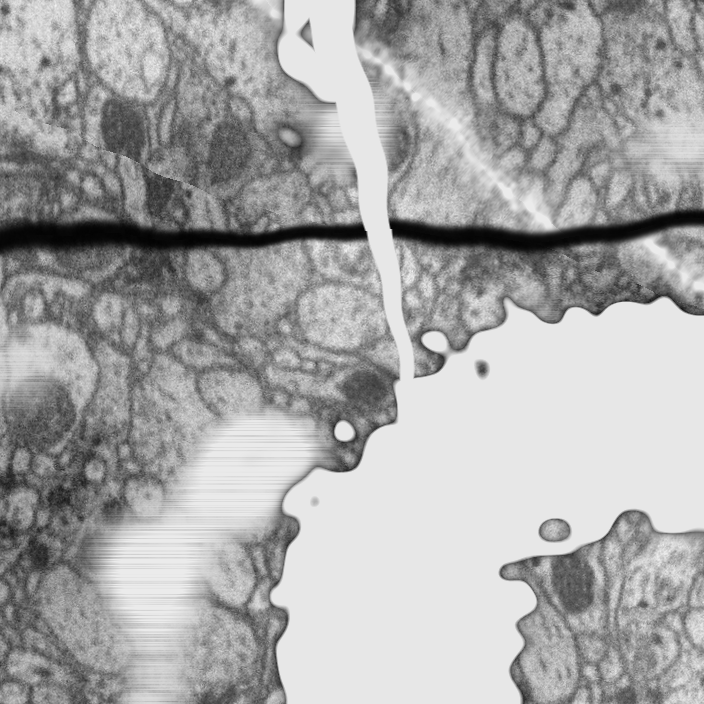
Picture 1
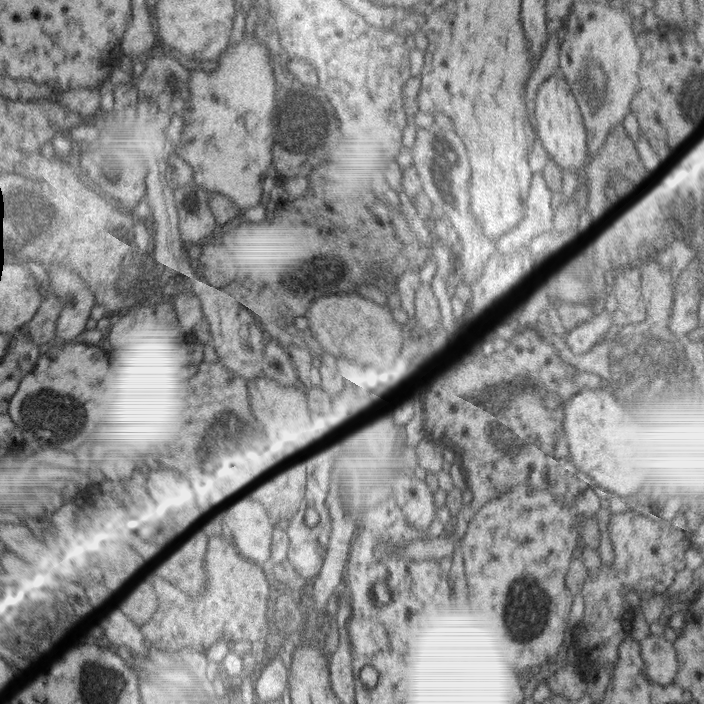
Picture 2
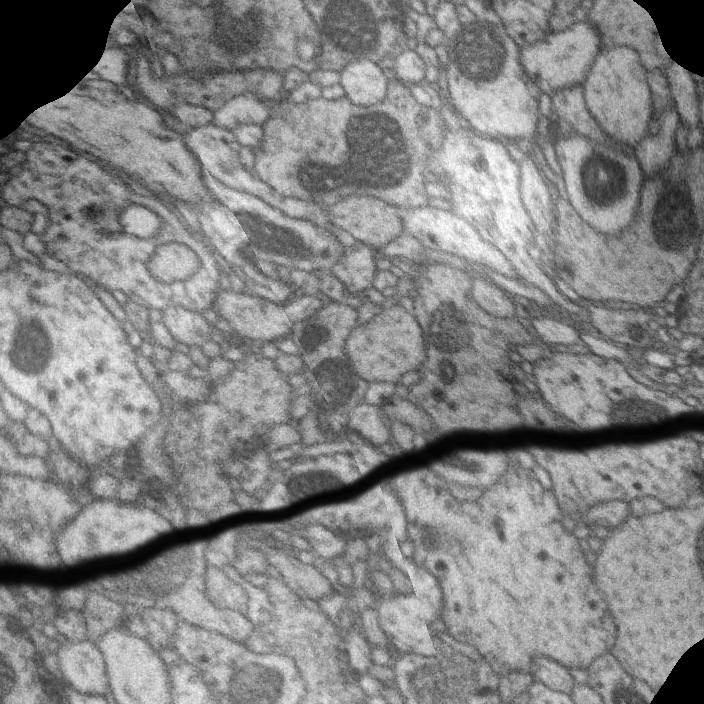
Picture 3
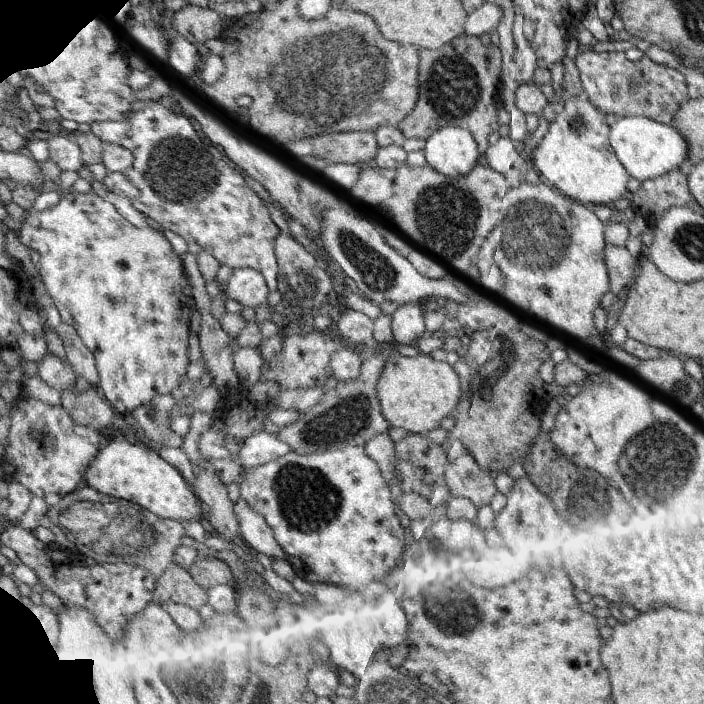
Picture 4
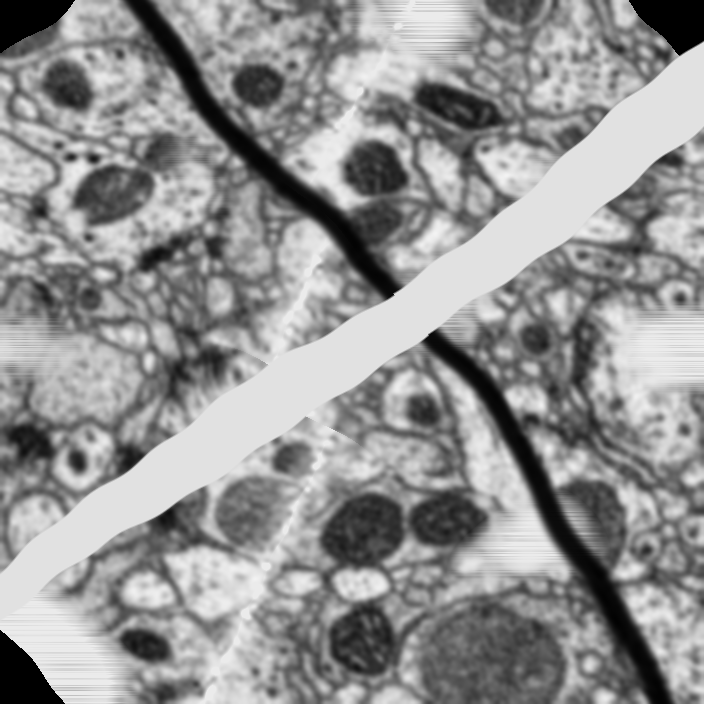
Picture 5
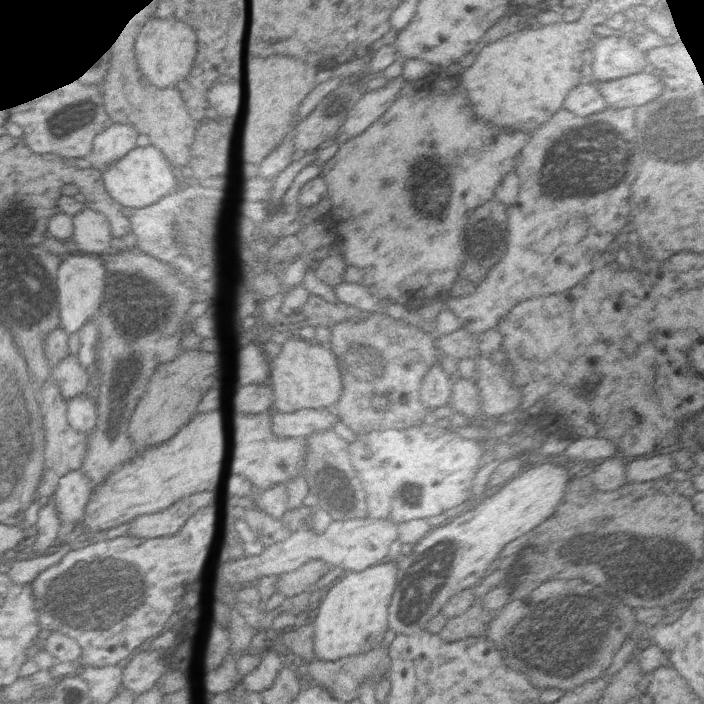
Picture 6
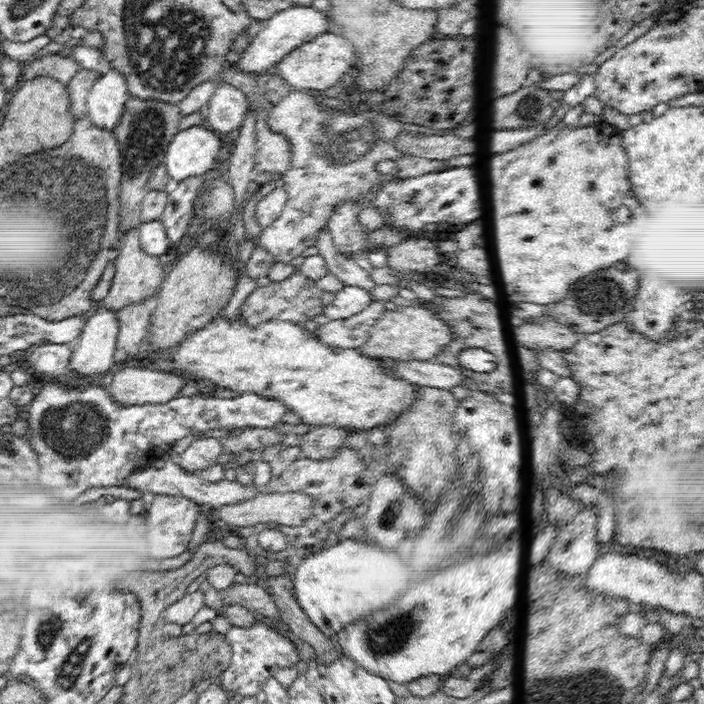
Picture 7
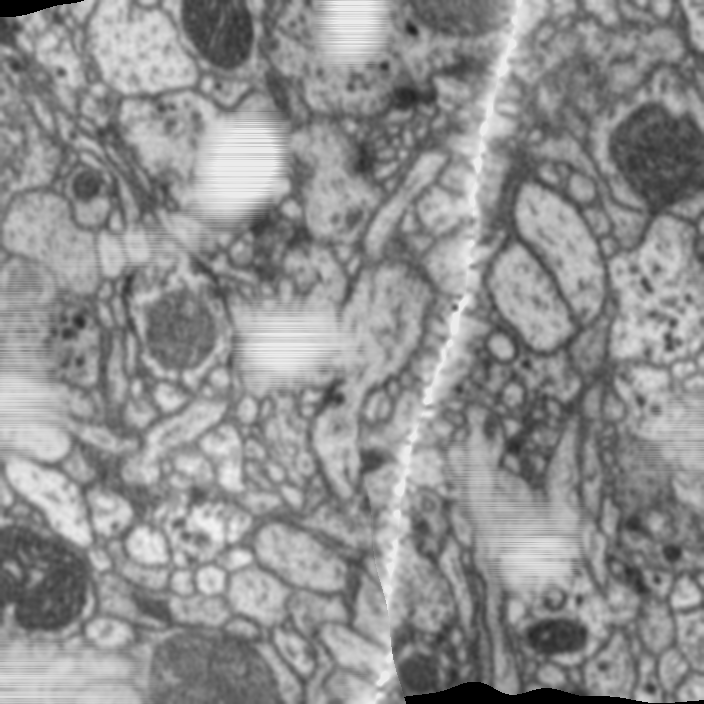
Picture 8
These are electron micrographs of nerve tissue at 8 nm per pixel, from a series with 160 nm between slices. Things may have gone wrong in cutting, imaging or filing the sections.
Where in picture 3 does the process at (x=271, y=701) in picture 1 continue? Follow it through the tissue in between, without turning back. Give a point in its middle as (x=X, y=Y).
(x=109, y=66)

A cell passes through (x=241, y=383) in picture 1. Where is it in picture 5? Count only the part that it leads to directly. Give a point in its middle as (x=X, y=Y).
(x=405, y=456)

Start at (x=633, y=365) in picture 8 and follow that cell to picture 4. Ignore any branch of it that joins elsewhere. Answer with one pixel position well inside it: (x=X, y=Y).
(x=47, y=455)

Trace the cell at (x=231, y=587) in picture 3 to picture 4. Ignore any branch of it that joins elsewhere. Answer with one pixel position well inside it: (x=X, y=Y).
(x=175, y=585)

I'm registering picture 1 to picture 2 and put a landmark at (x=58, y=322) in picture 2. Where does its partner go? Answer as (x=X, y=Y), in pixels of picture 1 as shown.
(x=26, y=293)

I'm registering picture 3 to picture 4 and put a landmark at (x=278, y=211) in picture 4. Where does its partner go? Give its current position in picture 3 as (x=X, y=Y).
(x=194, y=247)

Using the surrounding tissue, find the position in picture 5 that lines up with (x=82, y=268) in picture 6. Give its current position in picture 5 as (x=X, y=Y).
(x=346, y=583)

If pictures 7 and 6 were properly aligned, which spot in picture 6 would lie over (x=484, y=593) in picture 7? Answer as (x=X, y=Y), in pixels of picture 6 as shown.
(x=478, y=533)

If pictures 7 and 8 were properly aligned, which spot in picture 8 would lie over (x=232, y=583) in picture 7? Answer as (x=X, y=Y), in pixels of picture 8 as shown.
(x=564, y=435)

